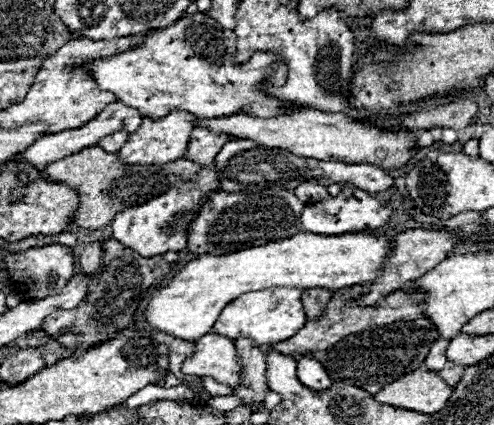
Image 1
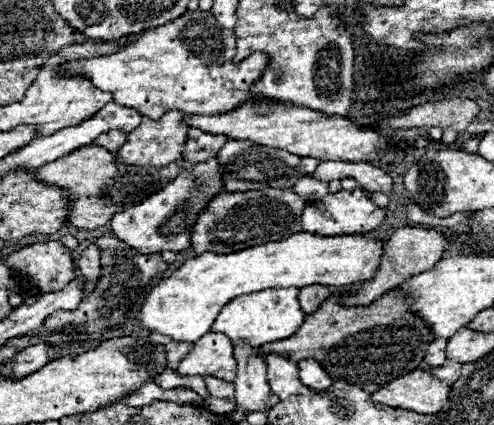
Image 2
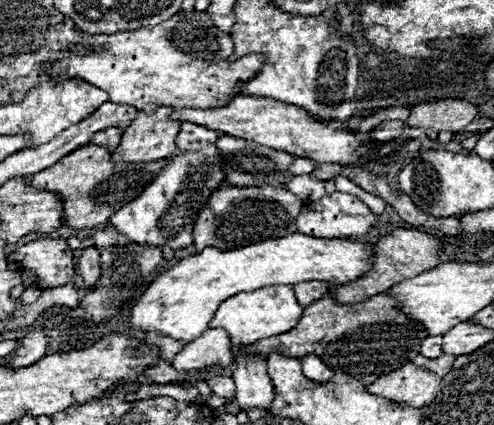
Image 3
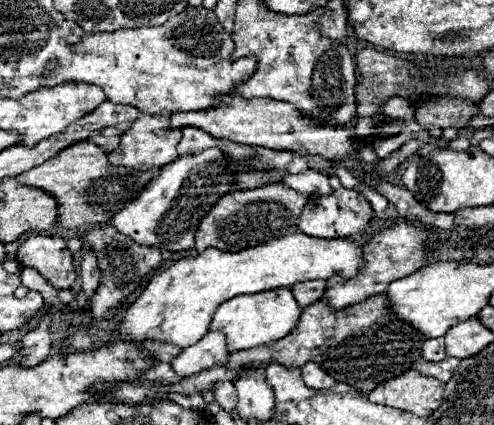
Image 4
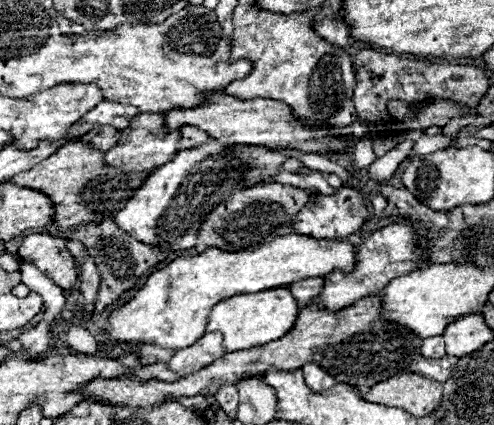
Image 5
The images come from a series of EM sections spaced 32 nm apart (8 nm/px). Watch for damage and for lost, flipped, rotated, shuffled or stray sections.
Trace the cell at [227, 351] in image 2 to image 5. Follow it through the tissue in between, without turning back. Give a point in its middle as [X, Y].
[187, 361]

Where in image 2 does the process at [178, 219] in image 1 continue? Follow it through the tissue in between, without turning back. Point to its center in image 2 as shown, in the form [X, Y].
[163, 222]

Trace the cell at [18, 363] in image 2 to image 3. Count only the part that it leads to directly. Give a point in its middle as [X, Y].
[33, 346]

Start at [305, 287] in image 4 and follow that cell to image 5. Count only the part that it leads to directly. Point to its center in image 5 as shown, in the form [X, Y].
[306, 290]

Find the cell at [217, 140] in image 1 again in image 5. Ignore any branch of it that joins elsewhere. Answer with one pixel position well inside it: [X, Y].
[191, 137]

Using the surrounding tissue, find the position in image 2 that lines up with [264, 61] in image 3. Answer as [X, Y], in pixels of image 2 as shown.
[263, 61]

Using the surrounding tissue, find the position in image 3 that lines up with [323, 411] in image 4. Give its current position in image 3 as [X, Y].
[324, 403]

